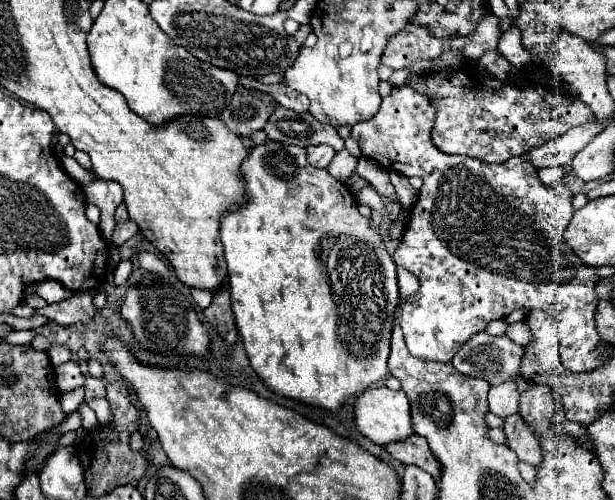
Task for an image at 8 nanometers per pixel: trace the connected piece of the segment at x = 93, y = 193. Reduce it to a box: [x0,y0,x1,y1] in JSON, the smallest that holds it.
[84,179,124,241]

